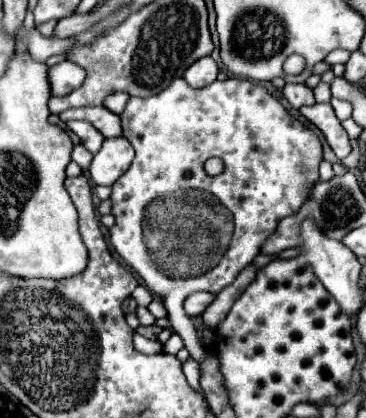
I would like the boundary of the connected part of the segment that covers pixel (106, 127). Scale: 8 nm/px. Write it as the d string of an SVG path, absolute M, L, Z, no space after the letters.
M74 107L68 109L64 113L60 113L62 121L70 121L70 119L84 119L90 121L104 137L120 137L122 135L122 123L120 117L112 111L108 111L106 107Z

